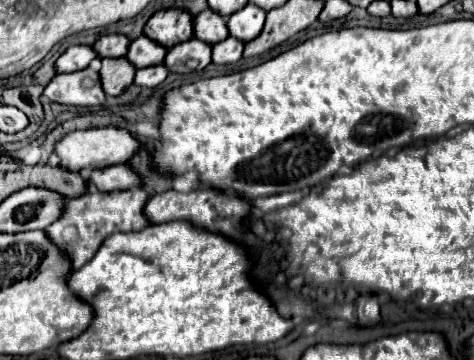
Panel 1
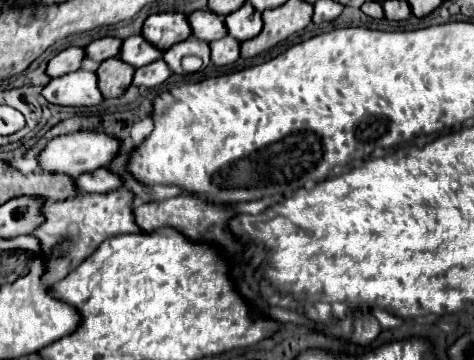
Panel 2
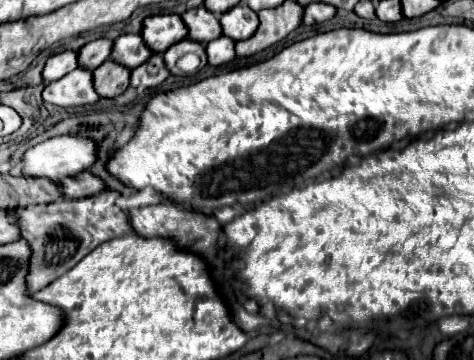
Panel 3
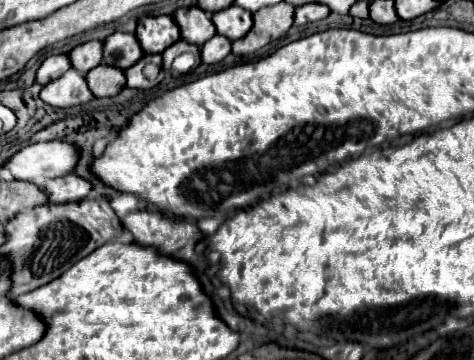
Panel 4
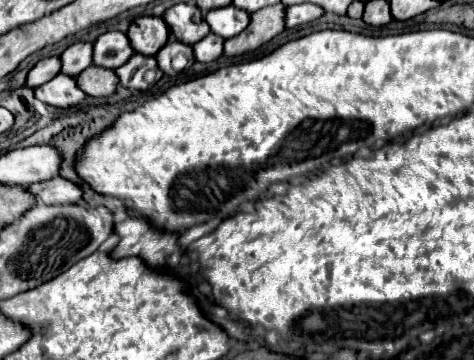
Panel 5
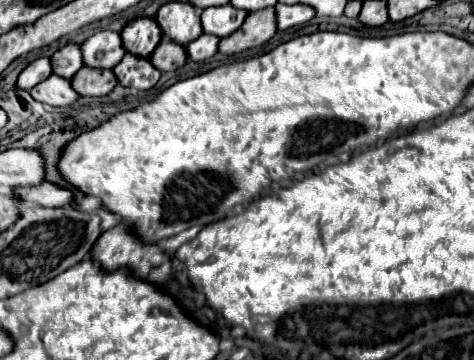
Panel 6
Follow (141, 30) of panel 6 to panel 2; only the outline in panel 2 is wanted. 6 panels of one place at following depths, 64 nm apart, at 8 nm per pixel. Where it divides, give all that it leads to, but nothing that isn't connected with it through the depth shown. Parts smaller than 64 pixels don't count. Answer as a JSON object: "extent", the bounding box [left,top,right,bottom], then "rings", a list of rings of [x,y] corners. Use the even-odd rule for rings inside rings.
{"extent":[142,12,190,50],"rings":[[[182,12],[152,14],[142,26],[142,36],[158,50],[168,50],[170,46],[186,40],[190,34],[188,18]]]}

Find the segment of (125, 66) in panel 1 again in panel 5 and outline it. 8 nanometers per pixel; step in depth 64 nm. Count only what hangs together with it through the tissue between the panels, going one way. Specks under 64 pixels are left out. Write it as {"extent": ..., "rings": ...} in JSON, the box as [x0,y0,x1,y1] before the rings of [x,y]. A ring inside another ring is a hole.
{"extent":[78,66,120,96],"rings":[[[90,66],[82,74],[78,74],[78,84],[88,96],[112,96],[120,84],[120,78],[114,70]]]}

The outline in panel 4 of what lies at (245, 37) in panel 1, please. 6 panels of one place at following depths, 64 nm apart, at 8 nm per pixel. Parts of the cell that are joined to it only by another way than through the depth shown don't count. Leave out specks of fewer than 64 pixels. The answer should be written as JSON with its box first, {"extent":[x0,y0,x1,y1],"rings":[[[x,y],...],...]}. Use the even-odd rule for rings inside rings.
{"extent":[212,6,254,40],"rings":[[[230,6],[226,10],[220,10],[212,16],[212,22],[218,30],[218,34],[226,36],[228,40],[240,40],[242,36],[246,36],[246,32],[252,30],[254,18],[248,10],[240,8],[240,6]]]}

